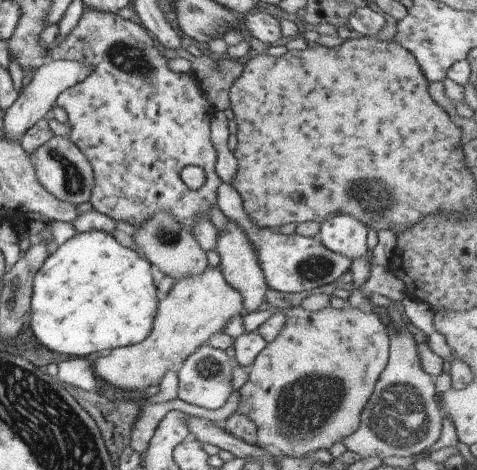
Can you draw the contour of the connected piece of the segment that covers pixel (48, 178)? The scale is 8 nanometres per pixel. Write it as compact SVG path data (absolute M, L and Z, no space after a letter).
M53 135L30 155L37 182L57 200L67 204L81 204L91 198L93 190L93 172L87 159L73 144L67 136Z

